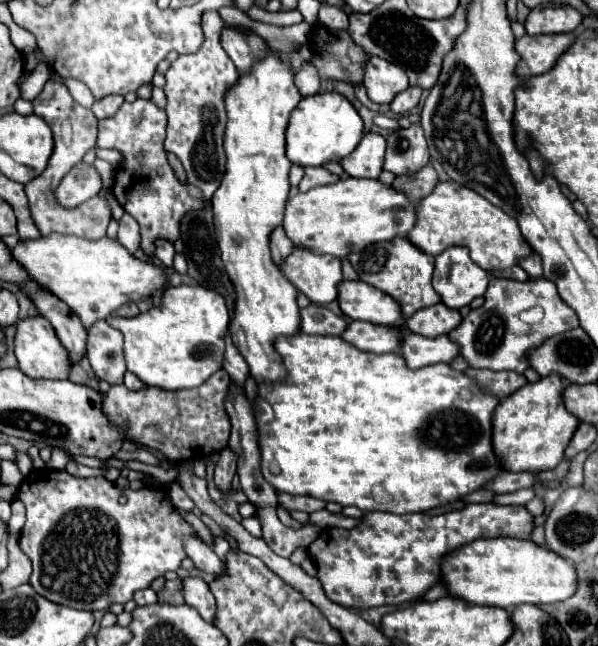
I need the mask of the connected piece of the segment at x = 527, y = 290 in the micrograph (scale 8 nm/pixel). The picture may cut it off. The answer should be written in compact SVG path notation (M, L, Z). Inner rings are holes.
M490 277L490 285L484 293L484 305L478 309L472 309L464 317L464 321L454 331L448 333L448 337L460 347L460 357L464 357L468 361L468 367L472 369L524 373L524 369L528 367L528 361L526 361L528 349L542 345L542 341L546 341L548 337L554 337L556 333L564 333L576 327L578 327L576 313L568 305L564 305L552 281L540 277L534 281L520 283L520 281ZM530 307L542 307L544 317L540 323L528 325L520 321L518 315Z

